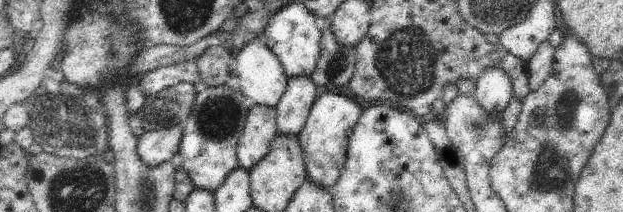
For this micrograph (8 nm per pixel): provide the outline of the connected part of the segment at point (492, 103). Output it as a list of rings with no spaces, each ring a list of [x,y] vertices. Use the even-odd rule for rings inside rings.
[[[487,68],[476,81],[473,97],[489,116],[499,116],[512,98],[512,81],[501,68]]]

